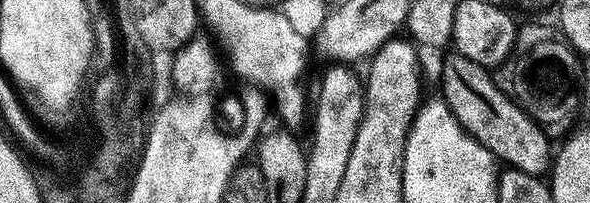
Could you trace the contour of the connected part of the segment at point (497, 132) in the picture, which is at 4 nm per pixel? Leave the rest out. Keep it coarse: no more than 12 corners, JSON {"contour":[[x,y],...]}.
{"contour":[[455,52],[442,101],[505,167],[543,175],[549,135],[493,71]]}

